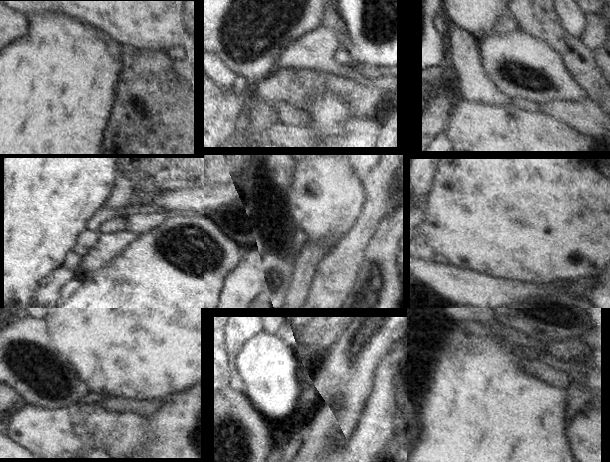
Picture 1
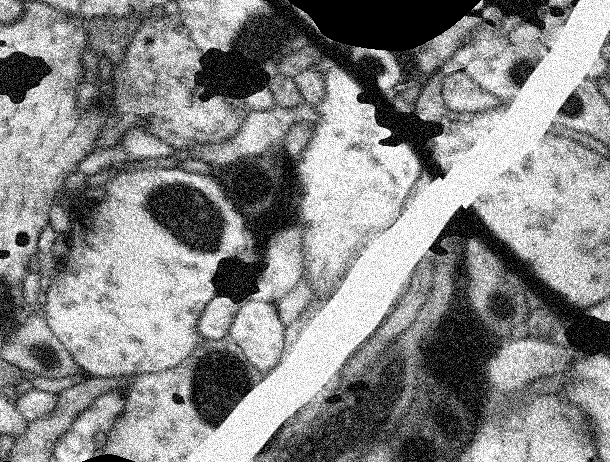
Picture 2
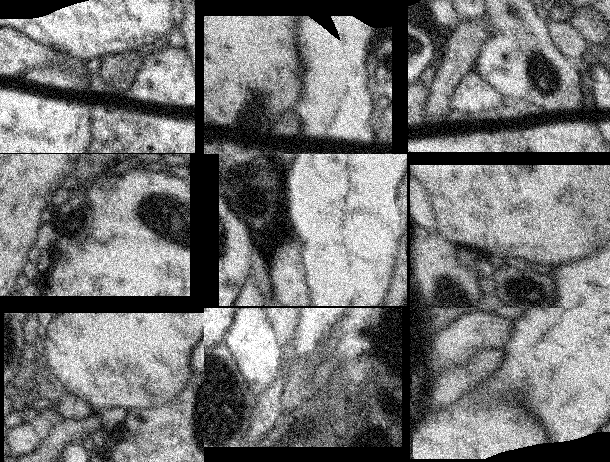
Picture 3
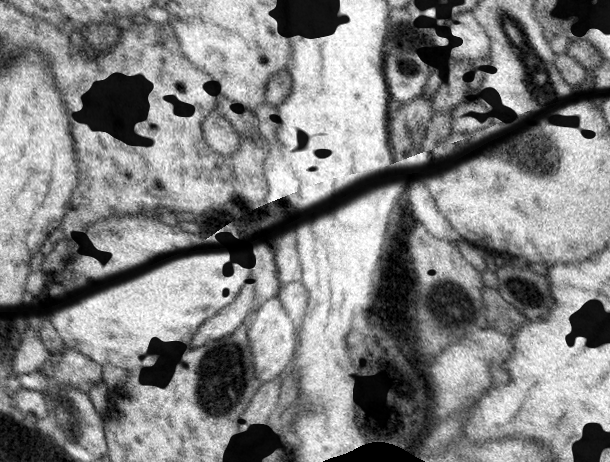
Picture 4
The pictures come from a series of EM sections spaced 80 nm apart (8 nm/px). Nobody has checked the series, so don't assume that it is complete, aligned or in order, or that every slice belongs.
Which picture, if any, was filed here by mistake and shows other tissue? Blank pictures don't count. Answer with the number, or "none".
none

